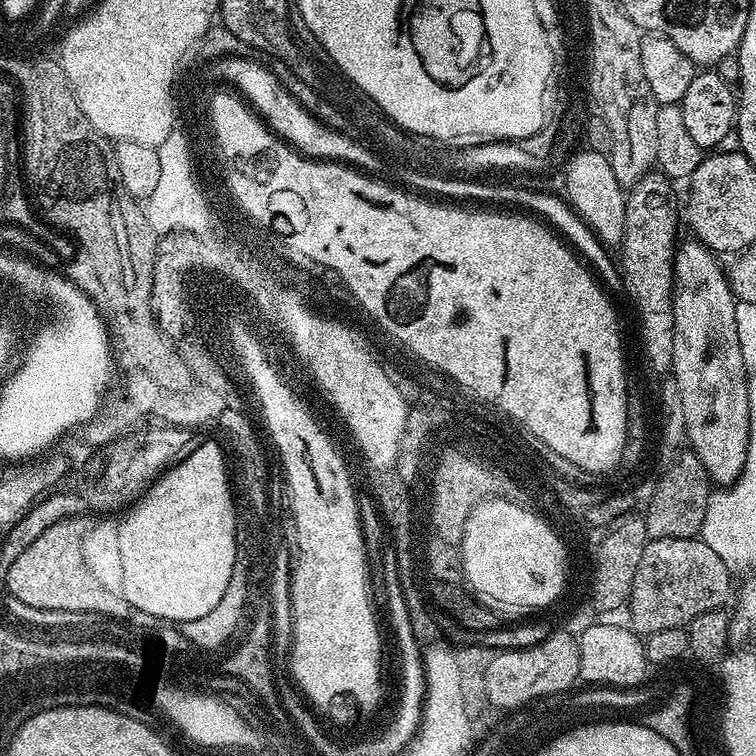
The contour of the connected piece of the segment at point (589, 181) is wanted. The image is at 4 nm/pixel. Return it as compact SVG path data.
M587 151L578 158L567 161L567 175L562 179L562 184L570 194L568 204L571 205L576 215L592 229L593 236L604 245L605 249L623 245L624 231L626 230L626 210L628 201L625 189L616 188L617 181L608 172L608 163L600 160L602 154Z

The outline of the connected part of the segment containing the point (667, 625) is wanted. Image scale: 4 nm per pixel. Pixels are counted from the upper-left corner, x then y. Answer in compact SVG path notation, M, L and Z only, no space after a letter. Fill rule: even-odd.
M658 538L649 539L642 550L642 559L638 561L638 570L634 570L632 589L640 590L640 598L634 596L634 622L630 625L637 634L651 634L658 630L684 628L691 624L698 614L715 612L725 607L728 591L732 588L733 573L699 538Z

